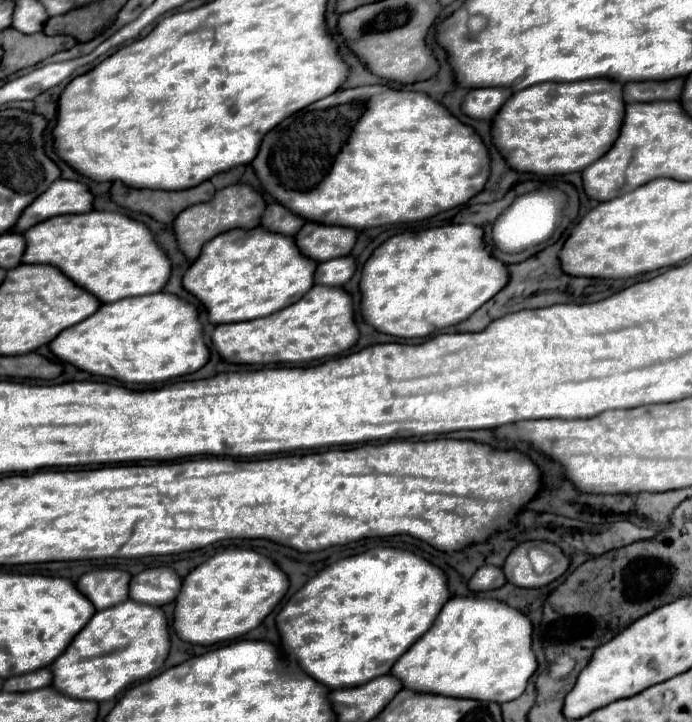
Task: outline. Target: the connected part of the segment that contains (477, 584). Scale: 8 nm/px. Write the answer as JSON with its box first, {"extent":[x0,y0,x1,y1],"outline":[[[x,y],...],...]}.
{"extent":[469,565,505,591],"outline":[[[483,565],[481,569],[477,569],[477,573],[469,579],[469,587],[473,591],[485,591],[485,589],[497,589],[501,585],[505,585],[505,573],[501,567],[495,565]]]}

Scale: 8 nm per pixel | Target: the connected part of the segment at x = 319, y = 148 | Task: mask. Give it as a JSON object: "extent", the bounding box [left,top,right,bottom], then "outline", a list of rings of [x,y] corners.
{"extent":[251,85,491,229],"outline":[[[365,85],[365,87],[355,87],[355,89],[343,89],[343,91],[337,91],[325,99],[309,105],[307,109],[287,117],[283,123],[279,123],[273,129],[271,135],[267,135],[263,139],[261,151],[253,159],[251,165],[257,171],[261,191],[271,193],[277,203],[285,205],[287,209],[291,209],[293,213],[297,213],[309,221],[317,221],[317,223],[325,223],[325,225],[345,225],[345,227],[353,227],[353,229],[379,227],[379,225],[387,225],[387,223],[409,223],[409,221],[421,221],[421,219],[433,217],[441,211],[463,205],[471,197],[481,193],[489,181],[489,175],[491,175],[489,149],[485,147],[481,135],[471,125],[461,123],[443,103],[431,99],[427,93],[391,89],[387,85]]]}

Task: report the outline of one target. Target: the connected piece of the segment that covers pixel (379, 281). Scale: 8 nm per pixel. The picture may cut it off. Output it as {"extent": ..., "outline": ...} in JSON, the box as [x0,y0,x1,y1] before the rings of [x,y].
{"extent":[361,223,509,337],"outline":[[[473,223],[431,227],[417,233],[399,233],[379,245],[363,267],[361,311],[377,331],[395,337],[427,337],[439,329],[457,325],[509,283],[509,269],[491,255],[483,241],[483,229]]]}

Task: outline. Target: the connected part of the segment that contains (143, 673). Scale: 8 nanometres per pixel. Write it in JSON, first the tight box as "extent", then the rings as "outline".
{"extent":[51,599,171,703],"outline":[[[127,599],[121,605],[113,605],[109,609],[97,611],[93,619],[77,633],[77,637],[71,641],[65,653],[51,663],[53,687],[69,697],[97,701],[97,703],[109,701],[131,683],[143,681],[151,677],[155,671],[159,671],[169,655],[169,649],[171,649],[171,637],[169,637],[169,621],[165,611],[155,605],[145,605]]]}

